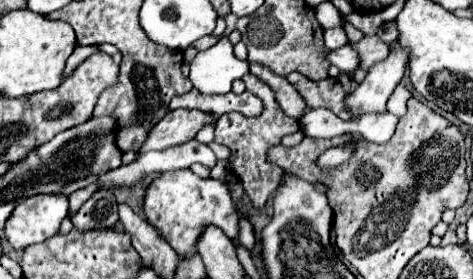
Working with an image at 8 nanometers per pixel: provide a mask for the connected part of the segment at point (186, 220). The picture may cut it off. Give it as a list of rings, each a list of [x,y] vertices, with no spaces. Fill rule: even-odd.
[[[189,168],[163,172],[159,178],[155,178],[145,190],[143,210],[147,220],[167,238],[179,256],[191,256],[197,252],[195,240],[199,230],[203,230],[207,224],[219,226],[231,240],[237,238],[237,214],[233,210],[231,218],[231,194],[227,184],[215,178],[199,178]]]

